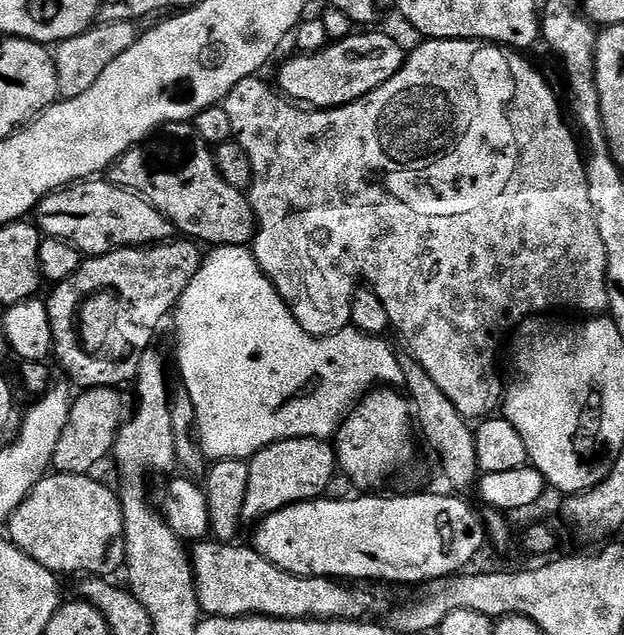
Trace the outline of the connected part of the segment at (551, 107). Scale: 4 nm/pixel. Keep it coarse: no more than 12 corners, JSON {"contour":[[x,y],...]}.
{"contour":[[516,50],[353,104],[222,102],[312,336],[356,256],[469,422],[547,308],[608,312],[581,145]]}

